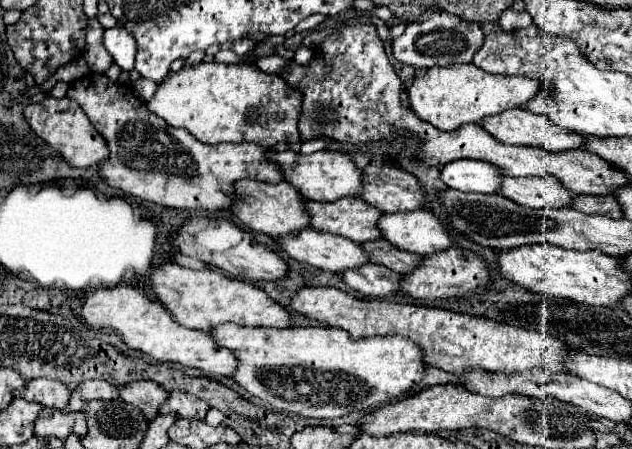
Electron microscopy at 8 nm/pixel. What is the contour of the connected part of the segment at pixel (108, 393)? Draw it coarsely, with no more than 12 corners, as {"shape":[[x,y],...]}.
{"shape":[[84,381],[72,391],[66,411],[82,411],[92,399],[112,401],[118,387],[108,381]]}

